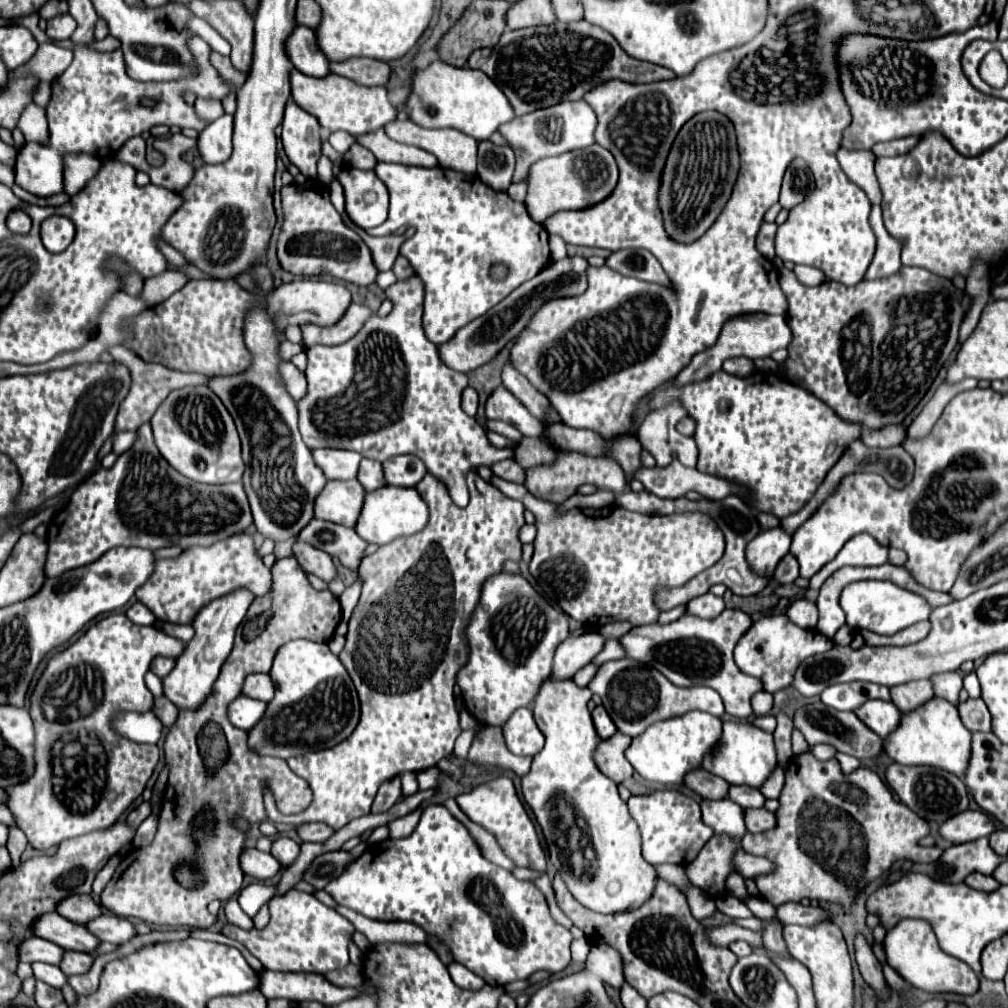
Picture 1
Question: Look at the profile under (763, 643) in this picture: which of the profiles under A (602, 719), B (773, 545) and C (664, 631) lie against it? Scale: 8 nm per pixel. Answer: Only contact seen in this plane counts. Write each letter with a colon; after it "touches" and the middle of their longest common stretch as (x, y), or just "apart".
A: apart
B: apart
C: touches (738, 666)

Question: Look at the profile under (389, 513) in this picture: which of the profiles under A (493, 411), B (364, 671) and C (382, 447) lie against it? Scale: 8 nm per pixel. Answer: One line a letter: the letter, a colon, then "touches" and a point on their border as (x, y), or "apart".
A: apart
B: touches (422, 529)
C: apart

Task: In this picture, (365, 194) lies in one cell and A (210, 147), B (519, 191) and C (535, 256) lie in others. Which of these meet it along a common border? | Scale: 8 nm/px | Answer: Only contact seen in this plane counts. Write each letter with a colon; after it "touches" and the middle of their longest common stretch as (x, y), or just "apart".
A: apart
B: apart
C: touches (387, 192)

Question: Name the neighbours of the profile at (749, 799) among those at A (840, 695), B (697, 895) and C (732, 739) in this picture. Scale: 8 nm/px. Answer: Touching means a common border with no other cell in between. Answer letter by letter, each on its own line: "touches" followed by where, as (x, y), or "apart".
A: apart
B: apart
C: touches (745, 784)

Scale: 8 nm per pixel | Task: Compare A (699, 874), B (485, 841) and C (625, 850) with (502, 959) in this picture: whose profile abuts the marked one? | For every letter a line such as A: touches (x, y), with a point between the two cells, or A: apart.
A: apart
B: touches (474, 839)
C: apart

